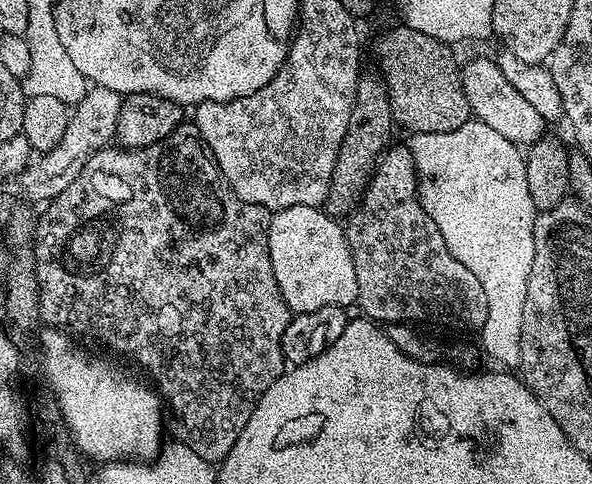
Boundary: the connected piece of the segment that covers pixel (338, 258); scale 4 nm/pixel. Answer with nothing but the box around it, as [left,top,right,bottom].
[268,205,358,314]

